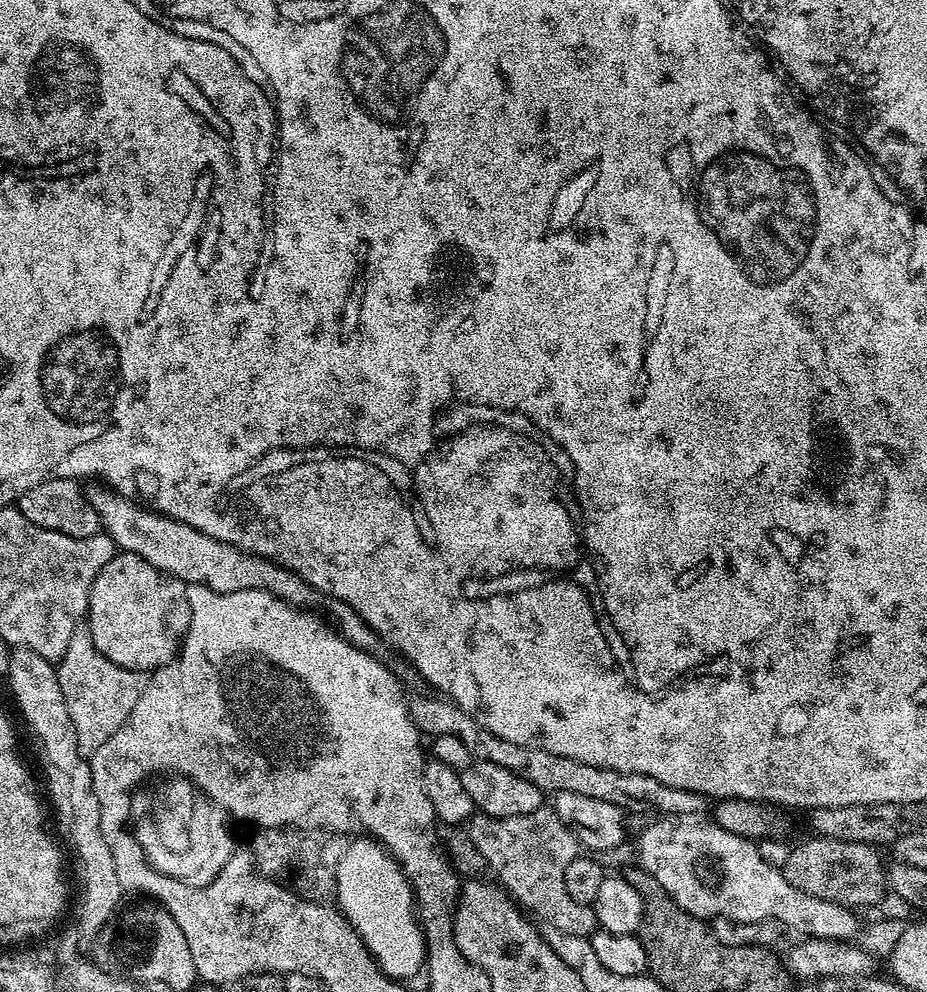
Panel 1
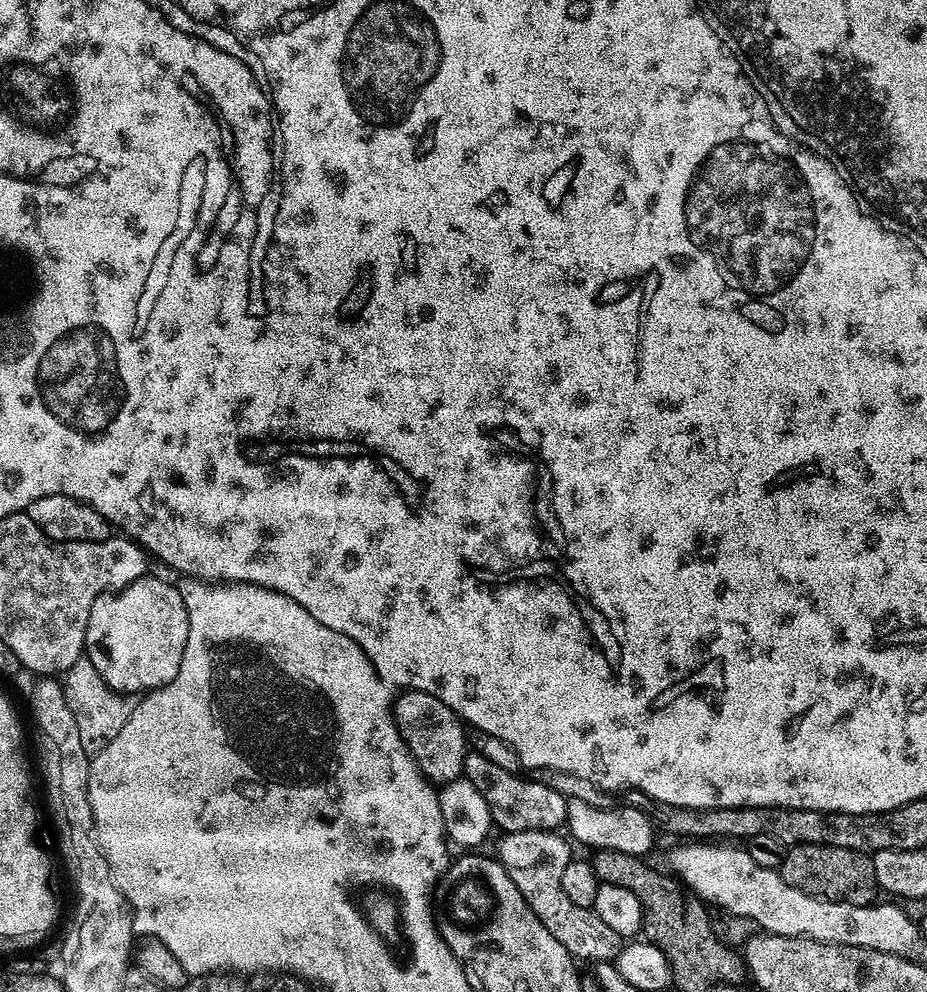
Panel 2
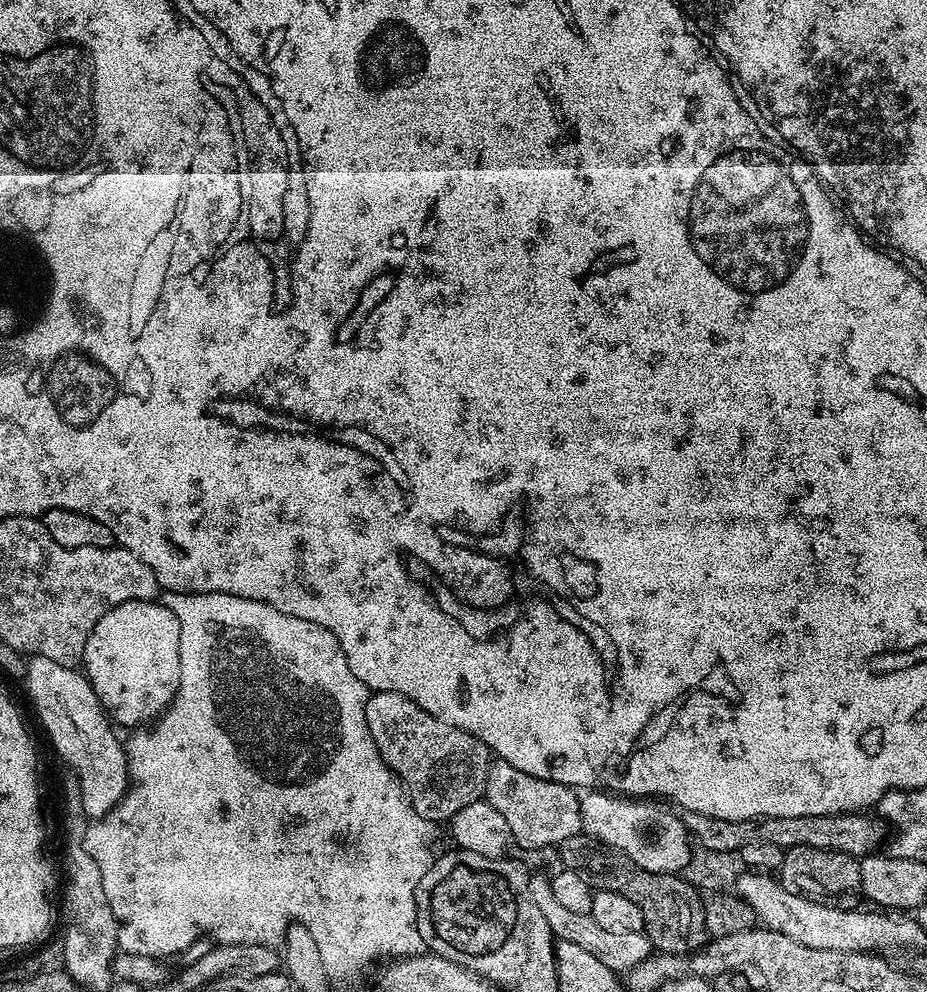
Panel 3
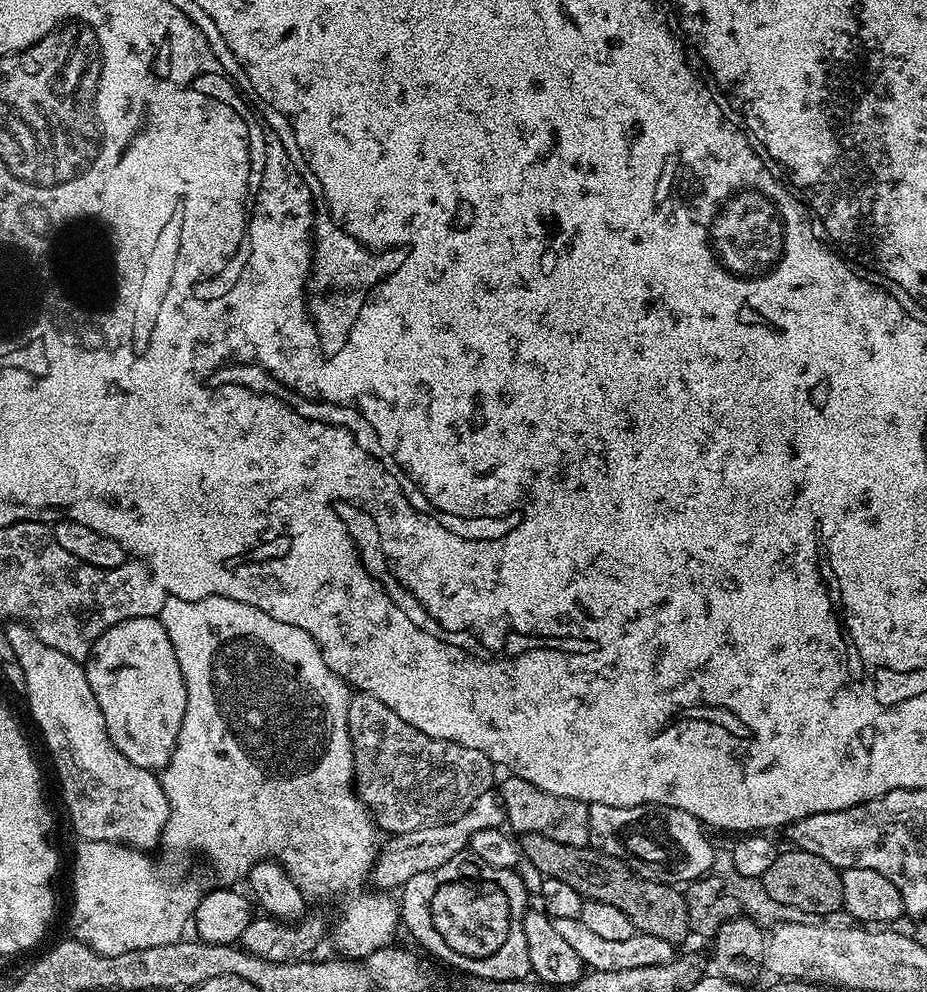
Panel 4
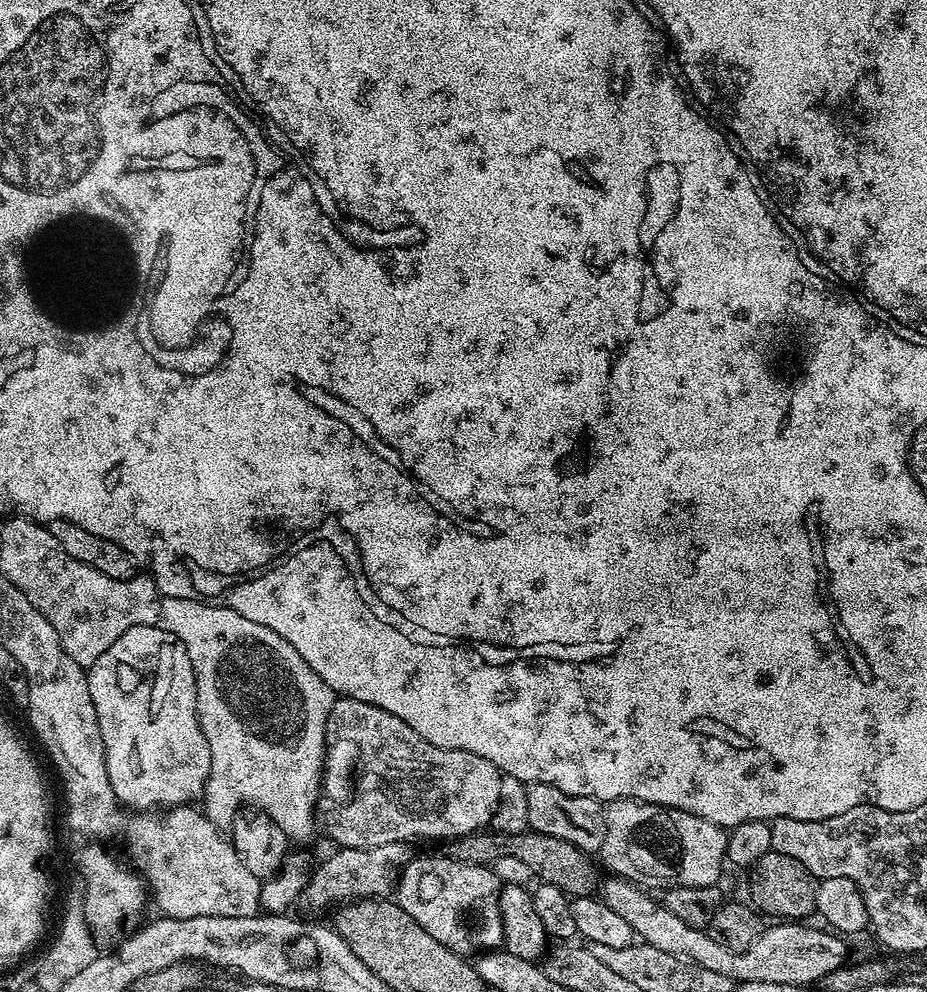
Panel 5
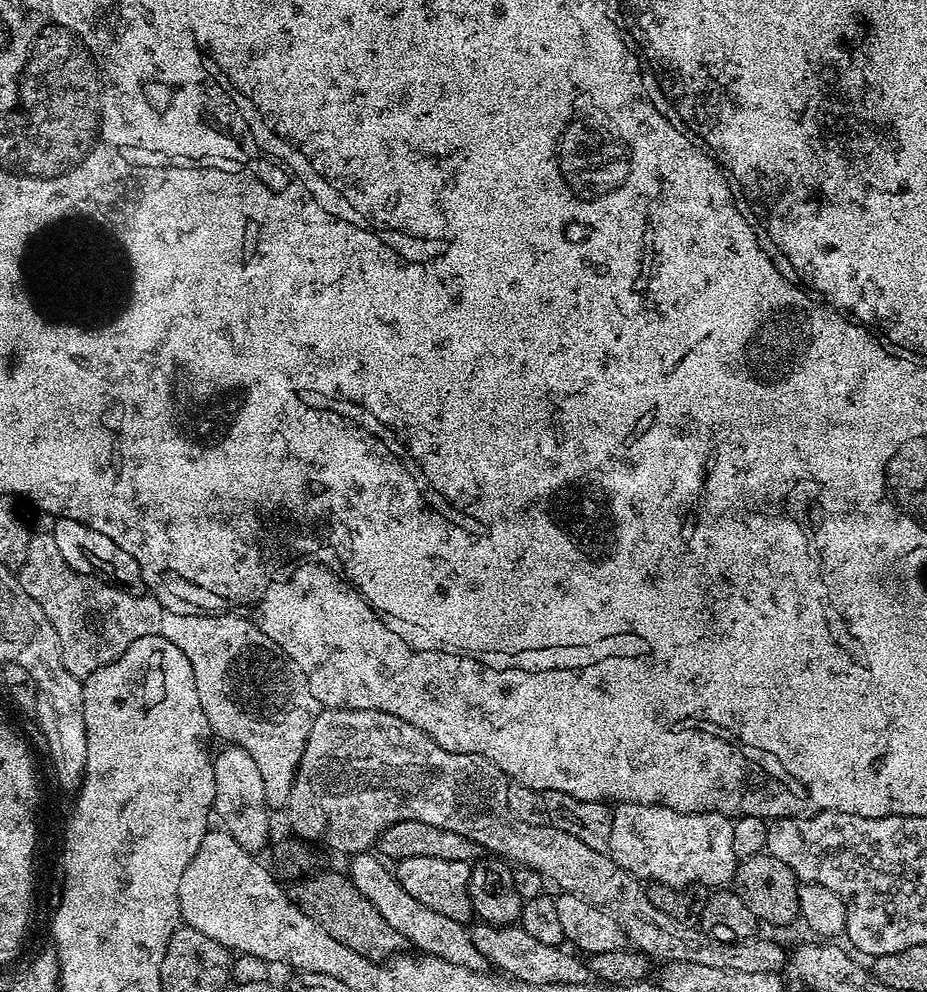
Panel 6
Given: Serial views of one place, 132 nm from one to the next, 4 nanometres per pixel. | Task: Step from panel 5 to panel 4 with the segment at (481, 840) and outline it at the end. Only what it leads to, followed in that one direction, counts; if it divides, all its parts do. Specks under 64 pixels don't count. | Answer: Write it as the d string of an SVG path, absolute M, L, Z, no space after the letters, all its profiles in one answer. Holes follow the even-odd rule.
M526 834L519 837L520 850L525 861L532 863L532 868L545 880L558 878L558 882L566 882L585 900L610 902L622 910L634 922L637 933L662 938L672 945L679 945L679 940L690 936L688 923L690 914L686 910L684 892L679 887L663 884L650 878L642 878L633 872L626 862L597 852L595 848L579 848L566 846L546 838L542 834Z

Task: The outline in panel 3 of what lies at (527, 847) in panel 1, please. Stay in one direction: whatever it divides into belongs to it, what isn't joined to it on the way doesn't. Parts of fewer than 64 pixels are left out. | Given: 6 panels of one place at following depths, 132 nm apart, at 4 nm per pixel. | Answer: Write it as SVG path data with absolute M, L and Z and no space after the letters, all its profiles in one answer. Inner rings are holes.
M533 875L528 882L528 892L532 896L534 906L538 906L542 918L546 918L546 926L550 926L556 940L575 942L577 946L582 946L582 950L594 954L594 958L598 958L598 962L604 963L613 972L625 973L633 965L645 960L647 956L653 955L652 943L643 932L618 934L614 930L602 930L602 926L598 926L598 922L594 922L594 918L590 914L570 914L570 910L566 910L554 898L554 892L550 890L550 879L547 875Z

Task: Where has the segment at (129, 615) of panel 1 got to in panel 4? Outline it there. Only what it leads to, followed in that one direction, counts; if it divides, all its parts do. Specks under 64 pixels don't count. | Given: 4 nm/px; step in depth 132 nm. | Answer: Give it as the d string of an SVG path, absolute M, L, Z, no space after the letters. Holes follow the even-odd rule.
M155 616L130 618L110 626L97 638L86 661L90 690L98 698L110 742L134 766L163 770L172 760L172 751L186 714L186 682L174 654L168 631Z

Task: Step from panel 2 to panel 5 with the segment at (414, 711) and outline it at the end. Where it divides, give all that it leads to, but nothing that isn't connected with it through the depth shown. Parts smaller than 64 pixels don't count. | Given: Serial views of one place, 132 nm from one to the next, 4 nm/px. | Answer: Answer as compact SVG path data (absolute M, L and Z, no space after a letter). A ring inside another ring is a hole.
M345 696L333 699L324 739L326 741L324 774L320 777L320 797L316 800L316 815L322 825L322 832L324 828L325 834L333 840L333 845L341 848L368 848L383 846L390 842L412 842L412 839L451 842L457 836L469 836L471 832L487 829L493 823L496 807L500 801L502 773L490 762L486 762L486 758L478 758L478 754L470 754L466 750L450 750L434 746L430 742L426 742L426 738L422 738L422 734L410 730L410 726L406 726L406 722L402 722L402 718L398 718L378 706L370 706L370 702L358 702L354 698Z

